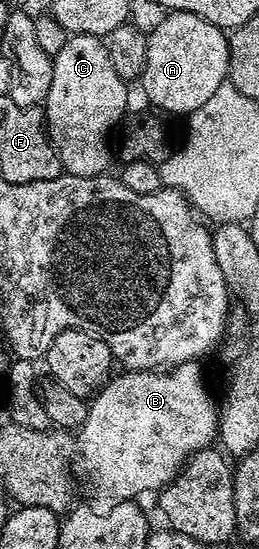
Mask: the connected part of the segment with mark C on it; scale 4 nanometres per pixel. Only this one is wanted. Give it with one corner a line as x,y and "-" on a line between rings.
83,35
70,36
69,42
53,57
51,91
43,103
43,124
57,152
62,170
80,177
100,177
109,165
109,136
117,125
117,120
125,113
129,101
127,83
111,64
108,44
102,38

